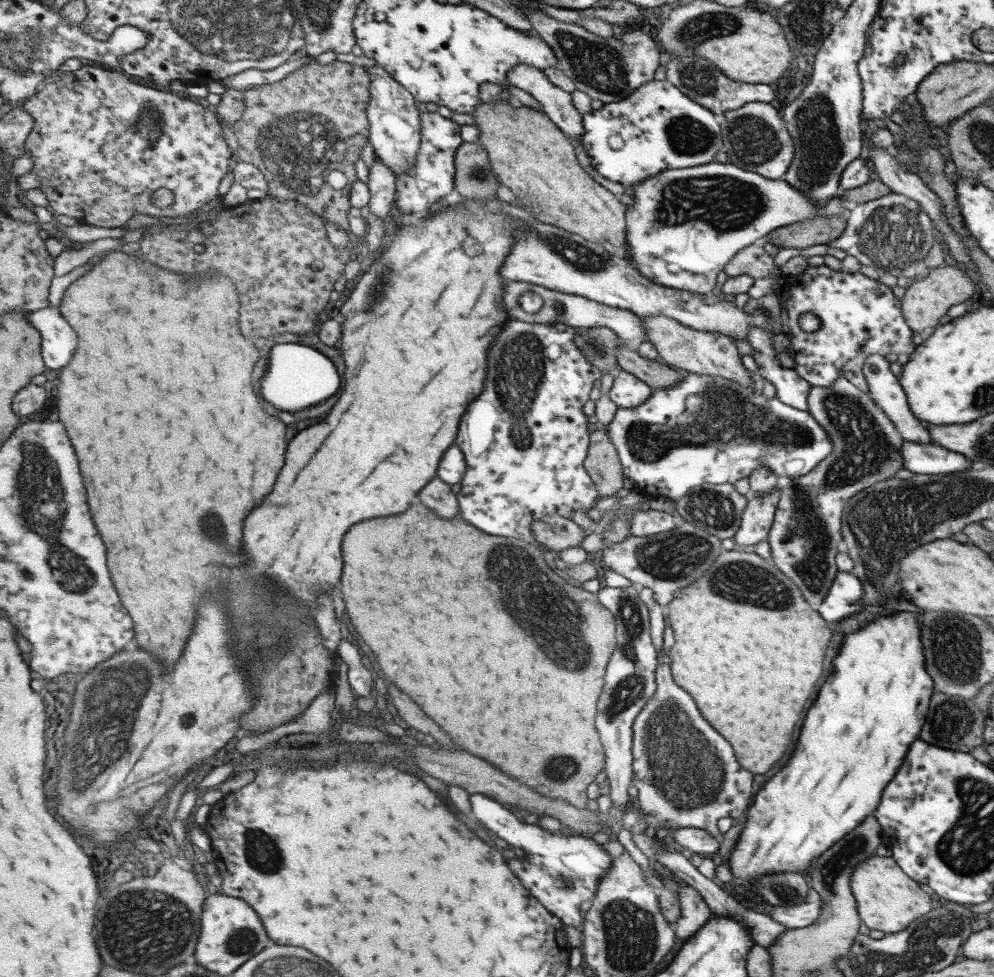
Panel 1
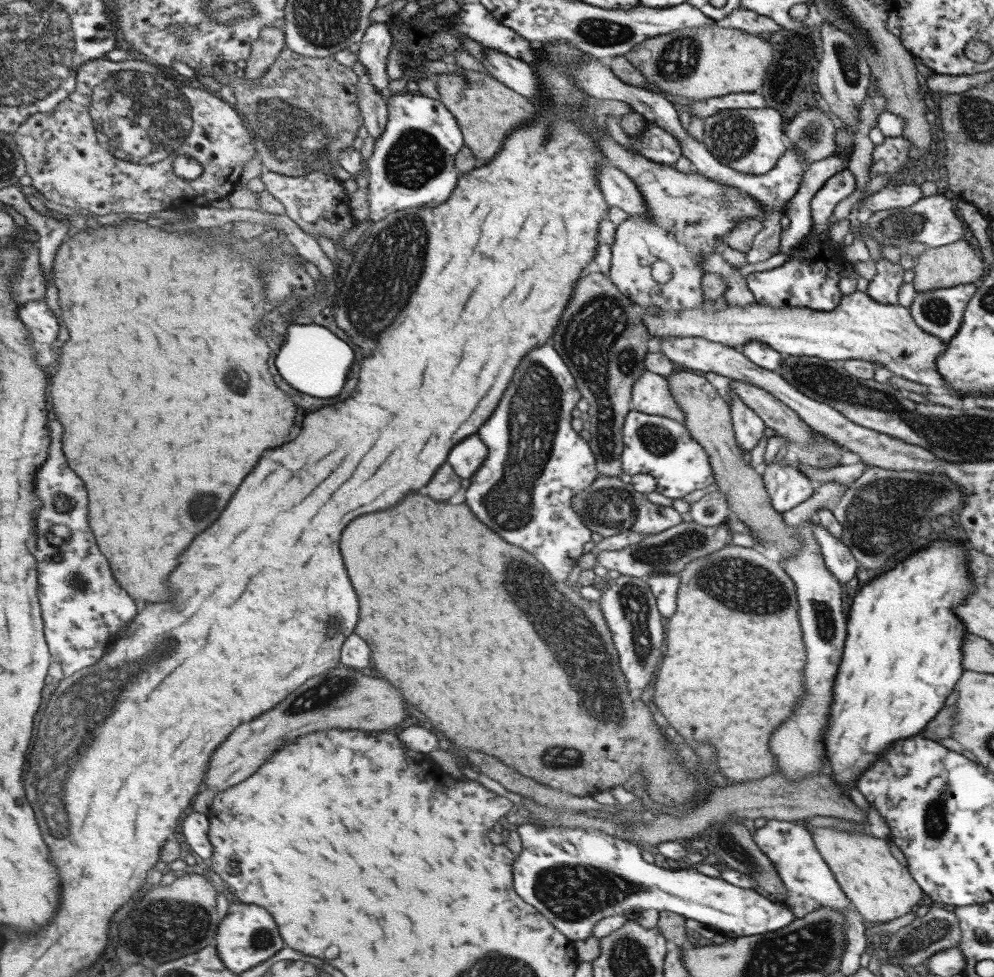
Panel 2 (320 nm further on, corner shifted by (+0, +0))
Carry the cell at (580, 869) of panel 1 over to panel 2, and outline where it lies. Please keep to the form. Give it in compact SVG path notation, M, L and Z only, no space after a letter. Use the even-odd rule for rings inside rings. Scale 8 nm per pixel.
M519 822L517 832L520 835L522 842L521 853L518 855L516 864L514 864L514 872L517 872L517 874L515 874L515 880L517 880L515 888L517 888L517 892L521 895L521 898L525 898L525 902L533 904L537 910L541 911L541 914L544 914L549 919L550 923L553 923L553 926L556 926L563 934L565 934L565 936L567 936L567 938L573 939L574 941L587 940L588 938L591 938L593 932L595 932L597 922L601 922L603 918L607 918L607 916L617 916L617 914L623 915L625 912L629 912L629 910L632 910L634 912L633 914L638 914L643 910L656 910L659 913L661 911L673 912L683 918L697 920L697 922L700 922L701 924L708 924L719 932L724 932L725 935L731 935L732 937L751 936L753 934L763 934L772 930L779 930L779 928L787 926L787 924L796 918L788 906L779 902L773 903L772 901L769 901L769 899L763 897L763 894L759 894L753 889L739 888L723 881L723 879L719 877L708 877L688 867L665 869L662 867L659 868L654 864L645 864L645 862L641 860L641 856L639 856L637 846L629 844L629 841L626 841L625 839L619 840L616 836L607 834L602 830L567 828L555 826L553 824L535 826L535 824Z

